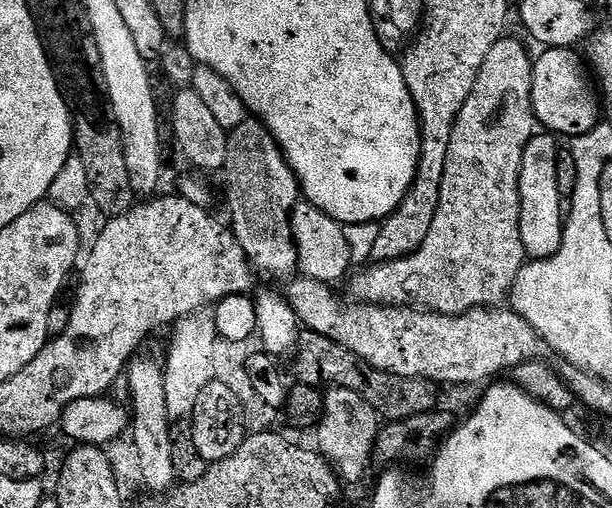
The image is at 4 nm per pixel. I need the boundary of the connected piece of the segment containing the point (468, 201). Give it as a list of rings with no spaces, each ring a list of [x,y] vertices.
[[[506,37],[493,46],[491,49],[491,53],[487,57],[487,61],[483,65],[483,69],[479,73],[479,77],[477,78],[477,84],[475,85],[475,89],[471,93],[471,97],[467,101],[467,105],[463,105],[463,109],[459,117],[457,118],[457,124],[455,125],[455,129],[451,133],[451,145],[449,146],[449,152],[447,153],[447,157],[445,158],[445,176],[443,177],[443,181],[441,182],[441,196],[439,197],[439,201],[437,202],[437,212],[435,213],[435,221],[431,225],[431,233],[427,233],[427,241],[423,241],[423,245],[420,249],[414,253],[413,255],[406,255],[403,259],[394,259],[388,263],[380,263],[378,265],[370,266],[368,269],[370,271],[365,271],[362,275],[354,274],[352,276],[353,284],[350,285],[349,291],[354,300],[358,303],[368,303],[368,304],[376,304],[382,307],[408,307],[412,309],[416,309],[419,311],[434,311],[435,313],[439,313],[440,315],[465,315],[469,311],[479,311],[482,309],[497,309],[502,306],[501,303],[510,298],[511,292],[513,290],[513,283],[519,277],[519,273],[521,272],[521,268],[525,266],[527,262],[527,256],[525,253],[525,246],[523,245],[523,241],[521,240],[521,166],[524,163],[525,157],[525,150],[527,149],[530,141],[533,139],[535,132],[538,130],[539,124],[537,121],[537,116],[533,113],[533,64],[534,60],[531,58],[529,59],[529,51],[527,48],[524,47],[523,44],[520,43],[517,39],[512,39],[512,37]]]

